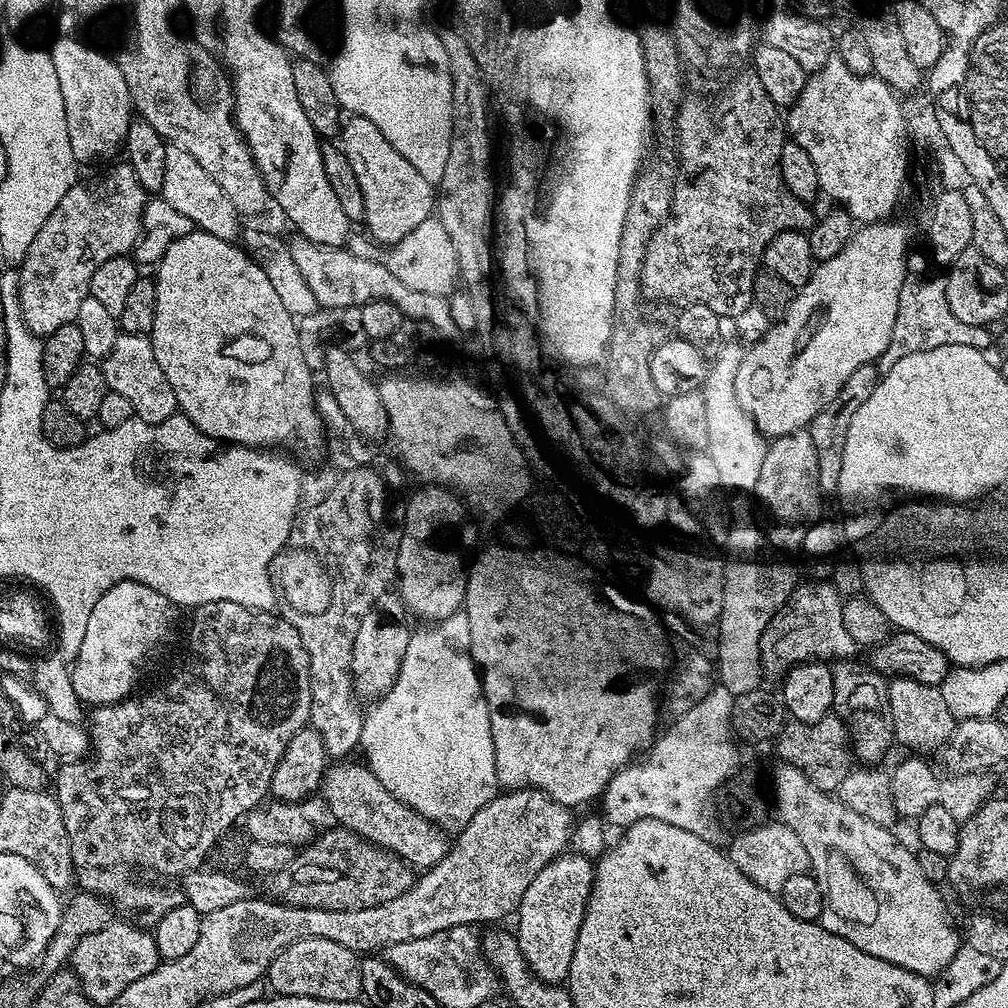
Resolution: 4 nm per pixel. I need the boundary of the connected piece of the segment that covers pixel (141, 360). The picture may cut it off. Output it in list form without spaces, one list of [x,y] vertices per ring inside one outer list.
[[[125,332],[114,342],[114,350],[102,362],[108,391],[122,394],[133,407],[133,417],[142,422],[161,424],[166,418],[177,415],[174,386],[170,386],[158,358],[154,358],[154,346],[148,336]]]

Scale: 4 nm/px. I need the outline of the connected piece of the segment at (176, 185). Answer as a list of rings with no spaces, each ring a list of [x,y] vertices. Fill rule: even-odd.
[[[177,144],[168,145],[165,163],[165,181],[160,193],[161,199],[173,206],[174,210],[181,211],[186,218],[190,218],[193,227],[199,231],[214,234],[224,241],[237,241],[242,231],[242,223],[240,224],[242,218],[222,186],[202,169],[189,151]]]

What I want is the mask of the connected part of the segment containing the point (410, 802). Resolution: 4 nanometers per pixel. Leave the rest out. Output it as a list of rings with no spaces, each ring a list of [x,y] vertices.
[[[458,611],[445,620],[437,620],[427,626],[420,626],[417,632],[415,629],[409,635],[408,649],[402,658],[402,666],[398,670],[398,678],[394,682],[394,686],[385,696],[379,697],[373,704],[376,705],[370,710],[367,709],[364,725],[362,726],[360,748],[362,753],[364,752],[363,763],[373,772],[374,777],[378,778],[379,782],[386,786],[386,790],[390,794],[398,798],[398,801],[405,803],[410,810],[417,811],[418,814],[428,819],[432,824],[436,824],[443,833],[455,834],[462,831],[470,822],[470,818],[474,818],[474,814],[478,814],[478,810],[482,810],[482,806],[489,804],[498,794],[494,738],[490,734],[490,710],[486,706],[484,687],[480,685],[480,674],[476,671],[476,664],[472,660],[470,622],[466,618],[464,611]]]

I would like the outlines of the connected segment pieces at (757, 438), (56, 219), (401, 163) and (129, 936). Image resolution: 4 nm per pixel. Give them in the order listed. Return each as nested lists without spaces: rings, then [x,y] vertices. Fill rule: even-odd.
[[[732,356],[732,360],[715,359],[707,381],[703,385],[702,391],[706,398],[706,426],[708,427],[706,451],[709,456],[714,458],[714,466],[718,466],[718,475],[722,478],[725,489],[732,491],[733,488],[736,492],[751,493],[758,482],[758,474],[762,474],[762,458],[766,458],[769,441],[763,432],[756,429],[756,424],[744,412],[744,407],[736,397],[736,368],[739,364],[736,356]]]
[[[126,162],[110,165],[101,176],[77,179],[70,190],[62,194],[62,202],[58,202],[54,214],[42,222],[42,230],[38,230],[34,242],[30,242],[26,258],[18,265],[20,313],[32,333],[43,338],[54,334],[58,326],[76,323],[78,310],[90,294],[88,287],[90,278],[94,278],[94,270],[98,270],[106,258],[128,256],[139,245],[144,230],[144,207],[149,198],[142,182],[138,182],[138,174],[134,174]]]
[[[352,114],[343,121],[338,145],[349,158],[362,196],[365,198],[365,223],[368,232],[383,246],[402,242],[410,230],[422,226],[433,215],[437,207],[437,193],[433,181],[422,178],[418,170],[388,141],[384,129],[370,118]]]
[[[113,922],[95,934],[86,934],[86,938],[82,938],[72,951],[70,970],[93,1005],[107,1006],[132,982],[150,974],[161,963],[155,935],[137,924],[124,923]]]

